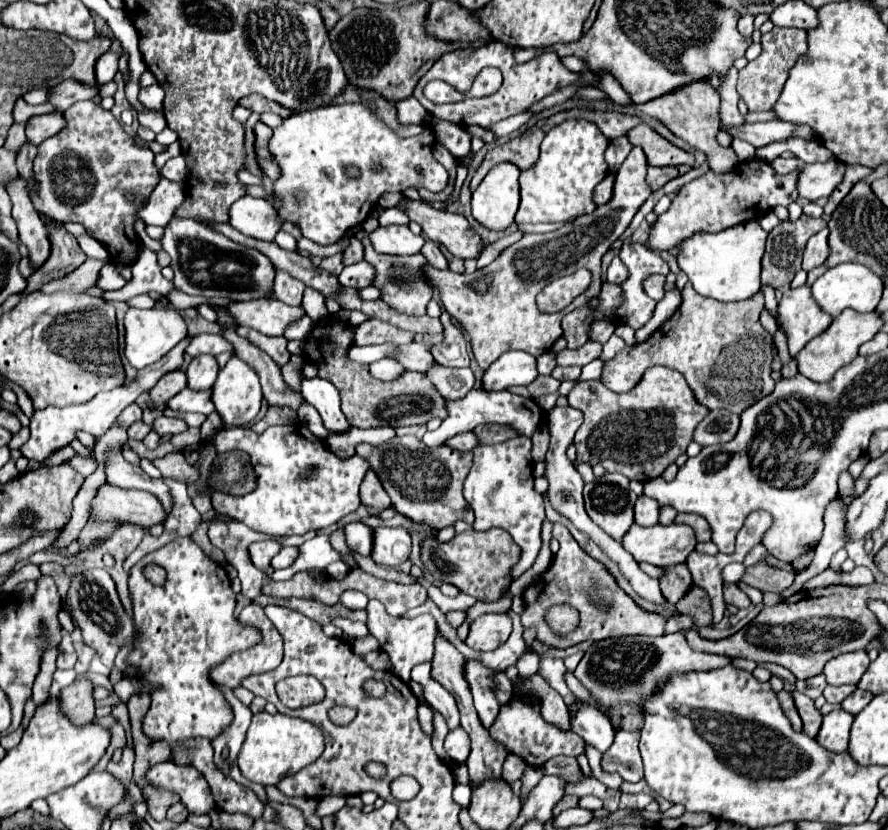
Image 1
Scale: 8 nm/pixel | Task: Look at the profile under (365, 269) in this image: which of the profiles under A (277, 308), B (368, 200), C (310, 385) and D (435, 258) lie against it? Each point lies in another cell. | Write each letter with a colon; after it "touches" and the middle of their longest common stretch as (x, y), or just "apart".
A: apart
B: apart
C: apart
D: apart

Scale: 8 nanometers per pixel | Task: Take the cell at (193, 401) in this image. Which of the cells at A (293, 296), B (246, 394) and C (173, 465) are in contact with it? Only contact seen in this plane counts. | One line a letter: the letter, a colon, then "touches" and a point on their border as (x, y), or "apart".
A: apart
B: touches (211, 400)
C: apart

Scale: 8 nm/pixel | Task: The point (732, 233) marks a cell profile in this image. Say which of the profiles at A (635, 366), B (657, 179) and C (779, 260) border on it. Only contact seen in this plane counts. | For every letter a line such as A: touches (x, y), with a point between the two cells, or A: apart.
A: touches (717, 299)
B: apart
C: touches (761, 258)

